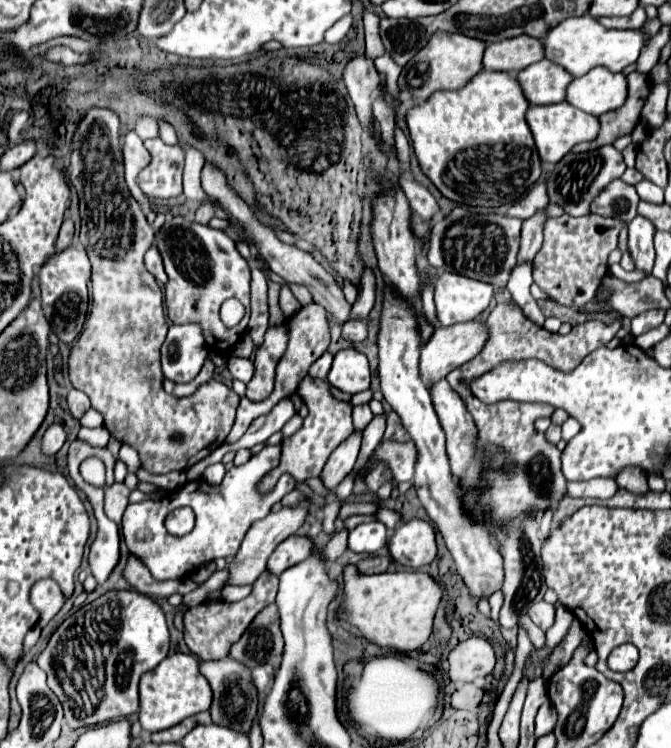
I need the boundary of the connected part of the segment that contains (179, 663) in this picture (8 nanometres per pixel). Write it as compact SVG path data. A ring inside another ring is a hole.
M170 654L154 670L142 674L140 678L140 724L148 732L166 730L186 716L204 712L210 708L212 692L206 678L198 672L198 658L194 654Z

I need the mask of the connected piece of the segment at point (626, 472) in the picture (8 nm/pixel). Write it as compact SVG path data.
M624 468L618 478L616 478L620 488L628 488L634 494L648 494L648 482L646 482L646 474L640 468Z

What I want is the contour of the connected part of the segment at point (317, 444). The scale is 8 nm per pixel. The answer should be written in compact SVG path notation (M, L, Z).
M306 376L298 386L298 394L302 396L310 414L304 418L304 426L294 436L290 436L282 442L282 458L280 458L280 466L278 466L278 470L282 474L286 472L286 474L294 476L296 482L304 482L306 478L320 476L328 456L354 432L352 404L334 398L330 388L332 386L326 380L318 380L312 376Z

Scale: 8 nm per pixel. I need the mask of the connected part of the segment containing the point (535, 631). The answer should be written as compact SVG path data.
M526 611L519 616L519 624L527 631L535 649L544 647L546 641L545 632L531 621Z

